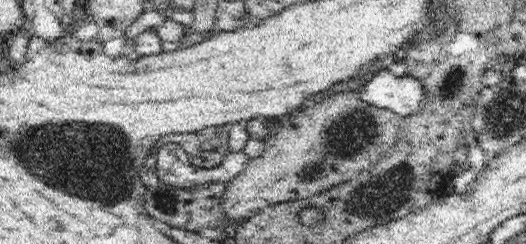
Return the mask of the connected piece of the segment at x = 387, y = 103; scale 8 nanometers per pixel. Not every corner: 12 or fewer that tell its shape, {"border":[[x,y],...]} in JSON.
{"border":[[378,72],[360,100],[401,117],[426,102],[422,81]]}

